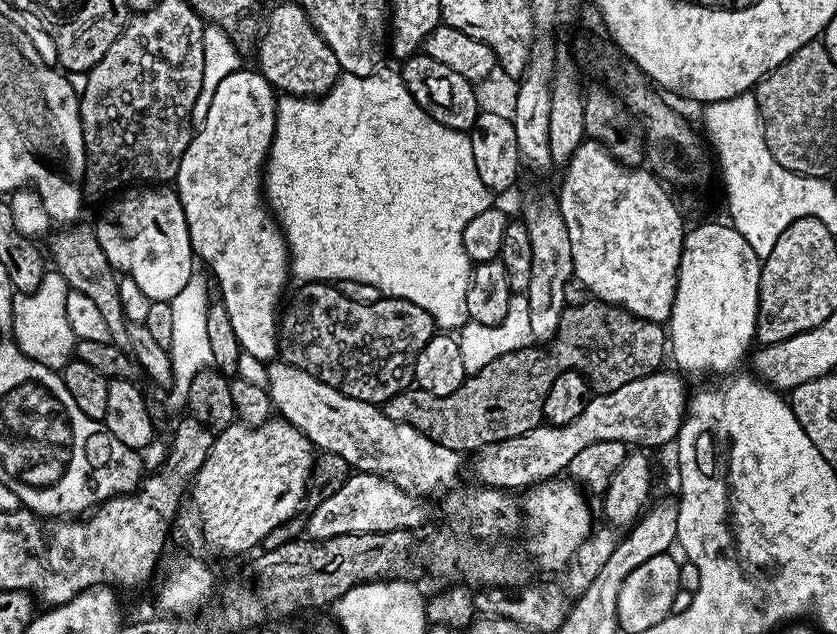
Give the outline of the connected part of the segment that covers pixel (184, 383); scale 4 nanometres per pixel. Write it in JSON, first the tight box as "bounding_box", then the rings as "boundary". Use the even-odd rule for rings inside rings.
{"bounding_box":[167,274,213,410],"boundary":[[[193,274],[190,282],[182,286],[182,291],[169,301],[171,306],[171,322],[173,333],[171,334],[171,346],[169,348],[173,382],[168,395],[167,407],[171,410],[181,410],[187,405],[190,384],[194,377],[204,369],[209,369],[213,363],[213,354],[210,352],[210,344],[206,335],[206,314],[210,297],[208,297],[208,284],[200,277]]]}

